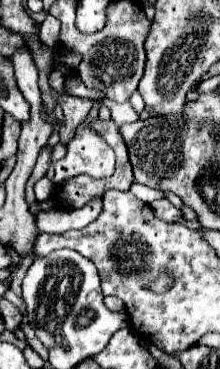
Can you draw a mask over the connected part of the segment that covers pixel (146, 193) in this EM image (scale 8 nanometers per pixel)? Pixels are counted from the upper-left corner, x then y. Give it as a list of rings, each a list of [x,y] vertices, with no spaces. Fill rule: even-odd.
[[[136,182],[130,186],[130,192],[132,192],[138,200],[144,200],[144,202],[154,202],[154,200],[164,198],[164,192],[152,190],[152,188],[148,188],[148,186],[140,186],[140,184],[136,184]]]

